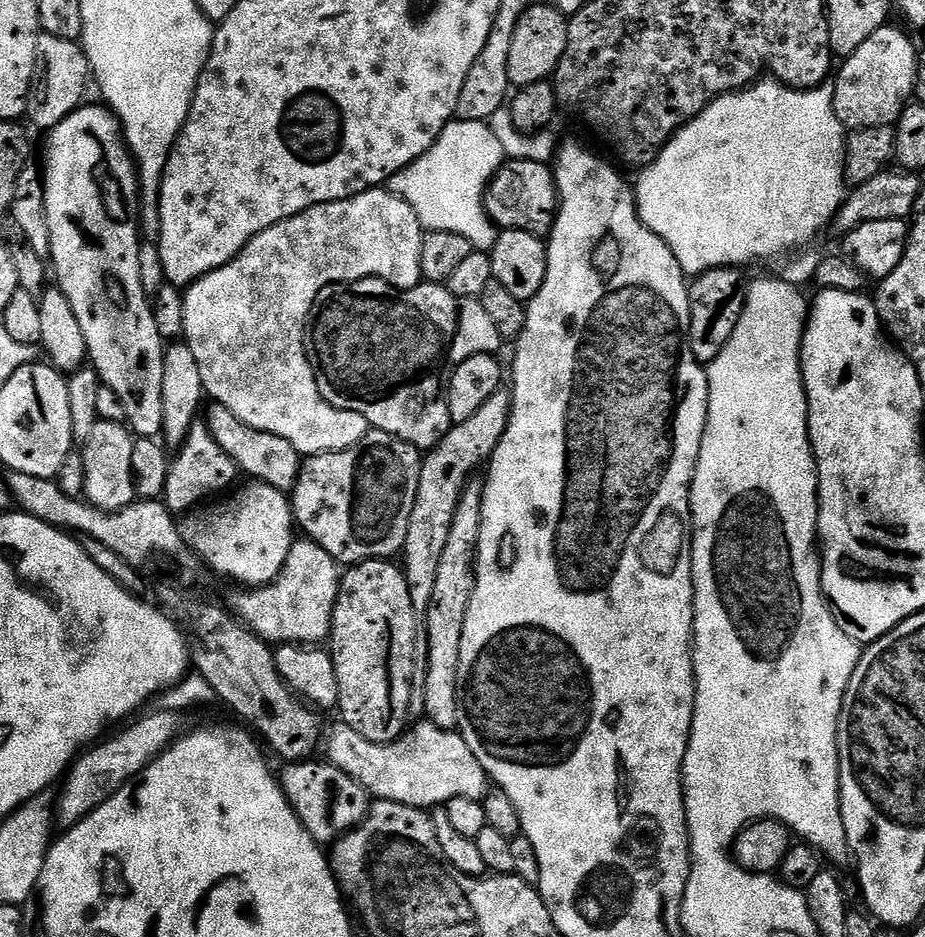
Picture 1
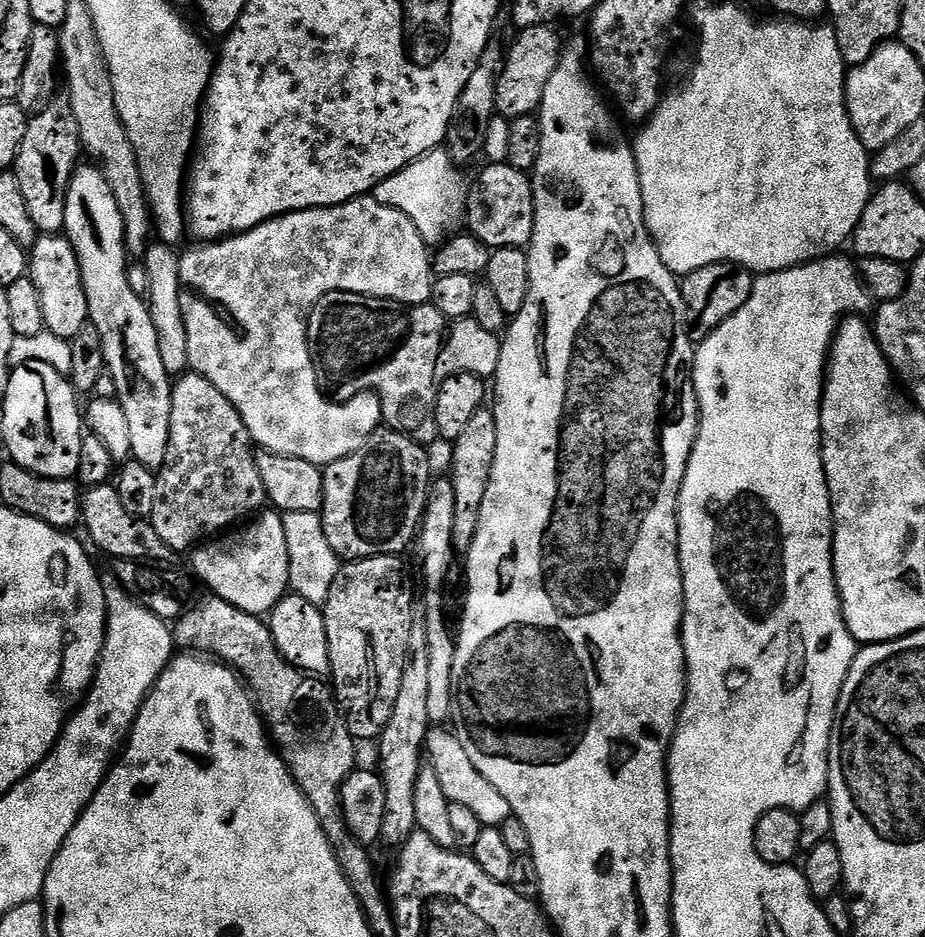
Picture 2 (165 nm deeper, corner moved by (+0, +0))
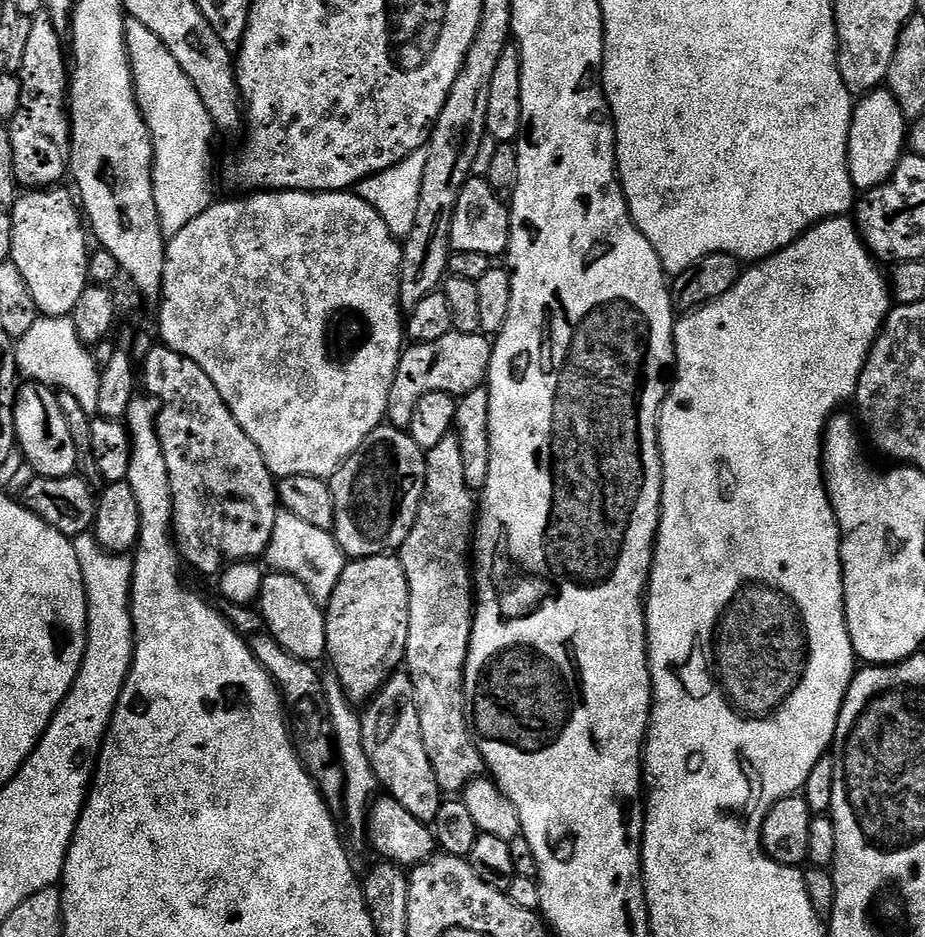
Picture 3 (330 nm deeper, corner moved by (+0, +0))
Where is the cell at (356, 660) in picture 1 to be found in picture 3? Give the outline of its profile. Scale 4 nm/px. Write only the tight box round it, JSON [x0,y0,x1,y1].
[326,555,410,706]

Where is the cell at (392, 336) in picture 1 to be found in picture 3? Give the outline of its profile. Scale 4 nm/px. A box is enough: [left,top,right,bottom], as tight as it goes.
[387,330,493,429]

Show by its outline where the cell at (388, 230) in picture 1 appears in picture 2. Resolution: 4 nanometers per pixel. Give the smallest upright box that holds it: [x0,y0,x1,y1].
[180,194,434,466]

